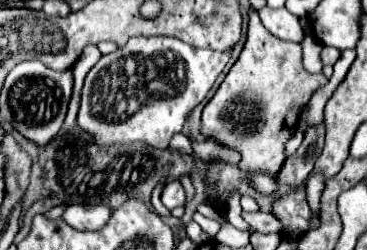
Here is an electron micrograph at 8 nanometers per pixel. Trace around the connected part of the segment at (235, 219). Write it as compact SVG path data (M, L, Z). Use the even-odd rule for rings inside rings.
M231 193L227 197L227 221L240 230L248 230L250 227L241 217L242 207L240 204L240 195Z

